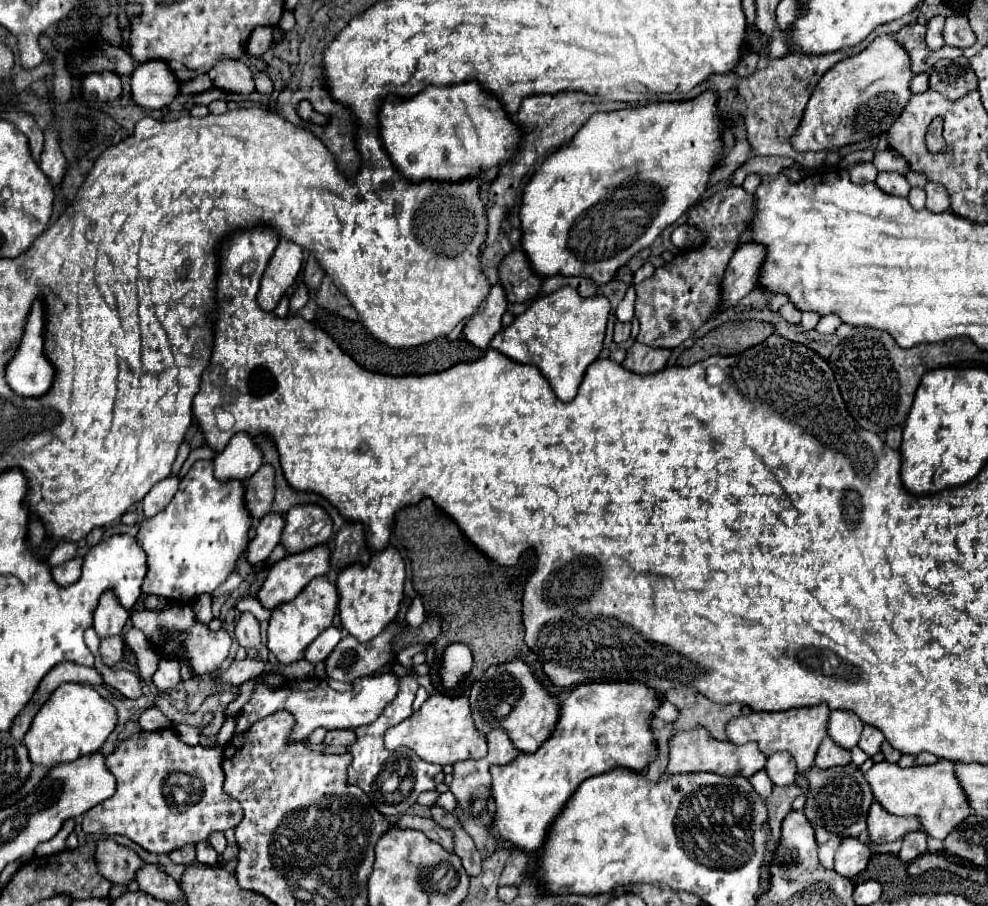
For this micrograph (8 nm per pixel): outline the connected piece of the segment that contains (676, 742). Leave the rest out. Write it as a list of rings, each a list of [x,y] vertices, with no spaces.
[[[702,725],[692,731],[674,731],[672,737],[668,739],[668,747],[670,747],[670,761],[668,761],[666,775],[712,771],[712,773],[722,773],[728,777],[738,775],[738,773],[744,777],[752,777],[756,771],[764,769],[764,765],[766,765],[766,755],[754,743],[734,745],[730,741],[718,741],[718,739],[710,737],[706,733],[706,729],[702,729]]]

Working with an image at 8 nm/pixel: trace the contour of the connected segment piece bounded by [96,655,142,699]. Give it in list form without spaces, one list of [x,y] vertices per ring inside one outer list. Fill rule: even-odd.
[[[96,655],[96,669],[102,673],[102,677],[104,677],[104,681],[108,683],[108,685],[112,685],[114,689],[117,689],[124,697],[128,697],[128,699],[138,699],[140,697],[140,677],[134,671],[130,671],[130,669],[120,669],[120,671],[114,671],[114,669],[110,669],[110,667],[106,667],[106,665],[102,665],[102,661],[100,661],[100,657]]]

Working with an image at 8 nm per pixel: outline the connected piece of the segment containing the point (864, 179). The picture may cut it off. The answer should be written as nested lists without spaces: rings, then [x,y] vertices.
[[[858,163],[852,171],[850,171],[850,177],[854,183],[870,183],[874,181],[878,175],[876,167],[872,163]]]

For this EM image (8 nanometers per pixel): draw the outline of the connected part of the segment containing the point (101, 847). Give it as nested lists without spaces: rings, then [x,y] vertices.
[[[112,839],[96,841],[96,861],[102,877],[122,885],[132,881],[136,869],[142,867],[142,859],[130,847],[118,845]]]

